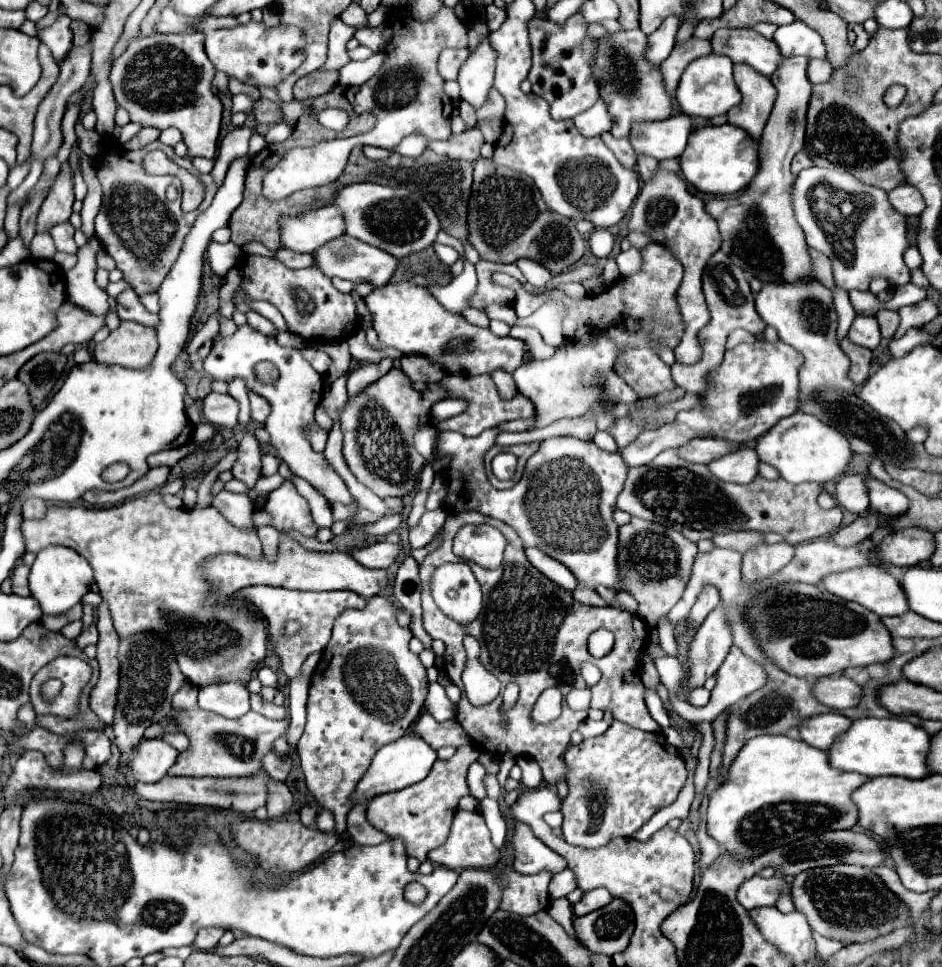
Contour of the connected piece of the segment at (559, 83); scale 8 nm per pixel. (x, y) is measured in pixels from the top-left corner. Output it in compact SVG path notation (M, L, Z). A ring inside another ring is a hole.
M580 13L572 15L564 25L556 25L548 19L532 19L528 25L532 45L532 69L528 73L528 81L532 83L532 93L548 101L550 115L554 119L572 119L600 99L598 85L590 71L594 39L588 37L586 25L588 23Z

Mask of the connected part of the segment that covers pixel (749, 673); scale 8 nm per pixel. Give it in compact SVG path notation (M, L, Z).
M732 647L730 653L728 653L728 657L724 659L724 663L720 665L720 669L718 669L718 673L716 673L716 687L714 687L714 691L712 691L712 695L710 695L710 703L708 703L706 707L694 707L679 696L669 698L669 701L672 703L674 711L681 717L684 717L686 721L714 721L714 719L716 719L720 713L724 713L728 707L736 705L740 699L744 699L744 697L748 697L750 693L754 693L754 691L758 691L760 687L764 687L764 681L766 681L764 669L762 669L758 663L754 663L752 659L748 659L746 655L742 655L740 649Z

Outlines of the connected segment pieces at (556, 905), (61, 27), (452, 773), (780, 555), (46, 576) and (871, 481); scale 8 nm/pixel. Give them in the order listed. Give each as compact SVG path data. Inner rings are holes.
M554 899L548 907L548 913L554 921L558 921L564 931L570 935L570 937L576 937L574 935L574 927L572 927L572 909L570 909L570 901L568 899Z
M60 15L60 19L58 19L52 27L44 29L42 33L38 33L38 37L40 37L40 41L42 41L42 43L46 43L46 45L50 47L50 51L52 51L52 55L54 55L56 63L58 63L58 65L62 65L64 55L66 55L66 53L68 53L68 49L72 47L70 17L68 17L68 15Z
M468 743L456 749L454 757L442 761L436 759L432 771L426 779L420 783L414 783L408 789L400 789L396 793L386 793L384 797L374 797L368 803L368 823L372 823L378 831L386 833L388 837L400 837L404 839L408 855L416 857L418 861L424 861L428 851L436 849L436 845L444 843L444 837L448 837L448 829L452 823L452 817L458 809L460 797L468 795L466 785L466 771L470 763L478 759L480 751Z
M788 543L784 545L756 545L744 553L742 573L746 581L760 581L776 571L780 571L784 565L790 563L794 555L794 547Z
M44 547L42 551L36 553L36 561L30 569L30 591L32 597L40 603L42 611L46 615L60 615L80 603L82 595L88 591L92 583L92 567L84 557L80 557L74 549L68 547Z
M868 473L862 475L862 479L868 489L872 509L876 509L878 513L884 513L884 515L902 515L908 511L908 499L898 489L884 485L882 481L878 481L876 477L872 477Z

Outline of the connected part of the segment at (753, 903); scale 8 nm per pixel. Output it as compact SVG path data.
M754 875L738 887L738 901L748 911L762 905L774 905L782 889L786 889L784 879L764 879L760 875Z

